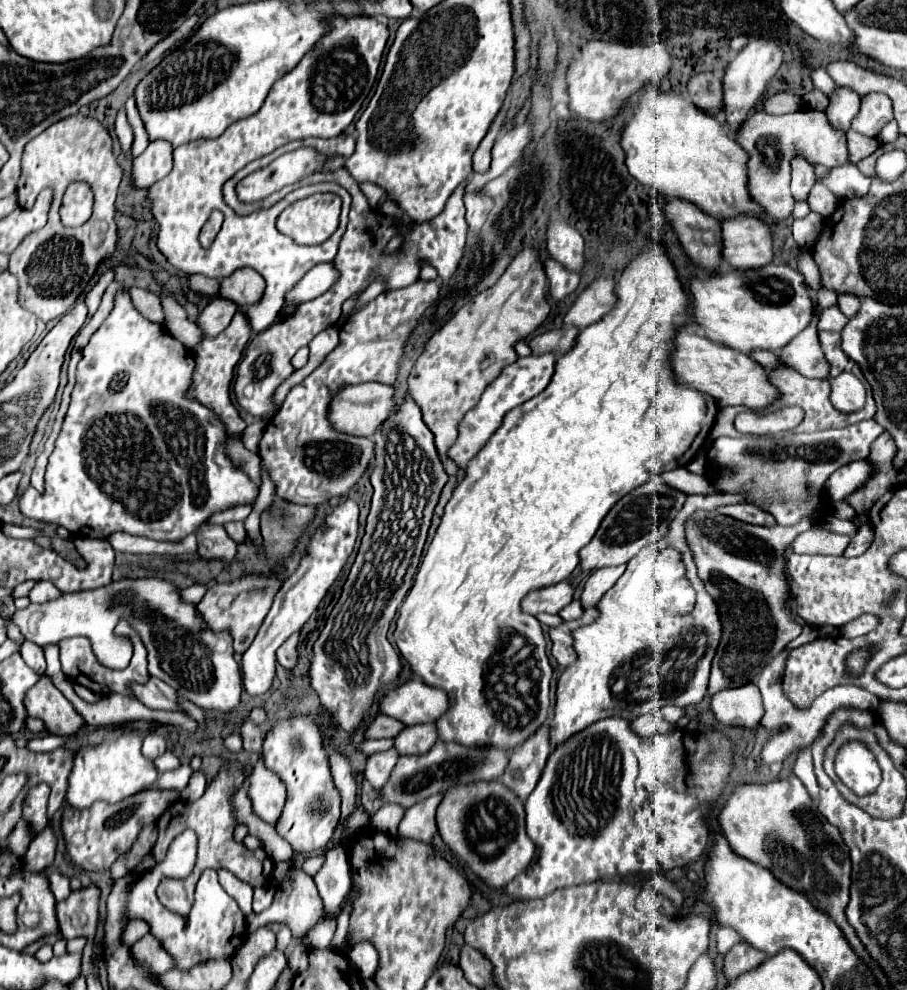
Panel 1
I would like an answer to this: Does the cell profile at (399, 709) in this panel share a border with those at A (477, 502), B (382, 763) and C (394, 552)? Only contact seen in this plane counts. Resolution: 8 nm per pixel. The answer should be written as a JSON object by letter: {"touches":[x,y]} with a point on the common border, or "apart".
{"A":{"touches":[441,689]},"B":"apart","C":{"touches":[390,689]}}

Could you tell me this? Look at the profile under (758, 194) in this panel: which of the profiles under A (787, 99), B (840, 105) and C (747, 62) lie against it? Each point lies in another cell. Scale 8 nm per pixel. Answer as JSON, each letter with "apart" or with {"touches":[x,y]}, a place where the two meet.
{"A":{"touches":[779,114]},"B":{"touches":[832,125]},"C":{"touches":[747,118]}}

